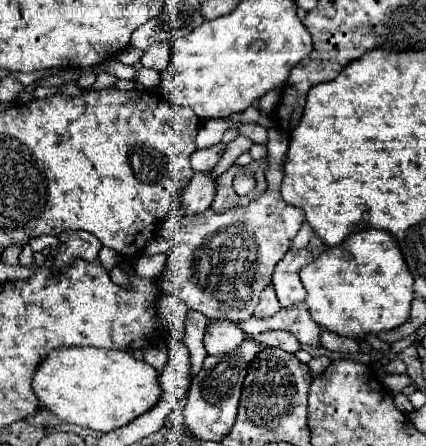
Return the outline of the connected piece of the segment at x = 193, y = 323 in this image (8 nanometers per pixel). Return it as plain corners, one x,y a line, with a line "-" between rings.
188,310
184,342
186,342
186,346
190,350
190,356
192,356
192,374
198,374
198,368
202,368
202,360
206,358
206,350
202,346
206,322
208,320
202,314
198,314
196,310

